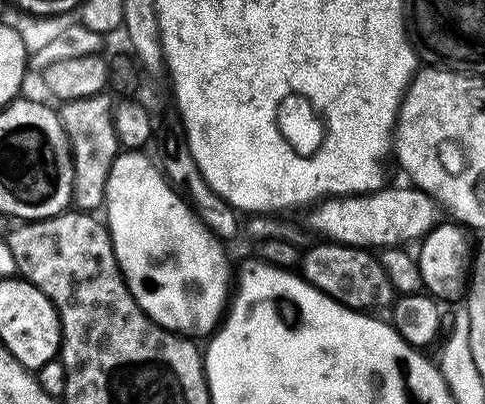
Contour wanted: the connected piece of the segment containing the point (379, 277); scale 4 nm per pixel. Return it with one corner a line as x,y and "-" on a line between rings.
318,243
312,245
310,249
304,250
300,255
302,256
301,269
299,268
300,276
304,277
310,285
315,286
319,291
333,297
339,304
346,305
348,309
381,311
377,309
383,308
384,305
385,308
392,306
395,300
395,290
391,279
388,278
387,271
380,265
378,258
368,248
357,248
353,245
336,243

